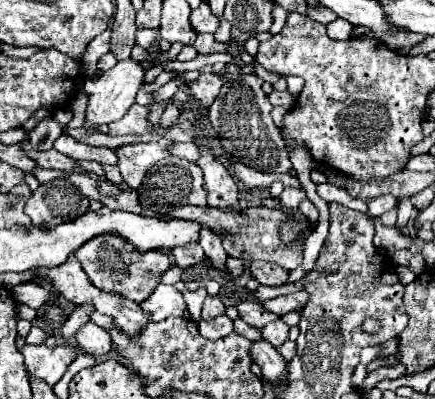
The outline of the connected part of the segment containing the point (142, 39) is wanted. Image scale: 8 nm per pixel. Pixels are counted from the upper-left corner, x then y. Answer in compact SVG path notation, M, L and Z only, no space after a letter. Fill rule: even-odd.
M147 28L147 30L137 30L137 36L135 36L135 44L139 44L147 54L149 50L155 48L155 42L157 42L157 32L159 28Z

